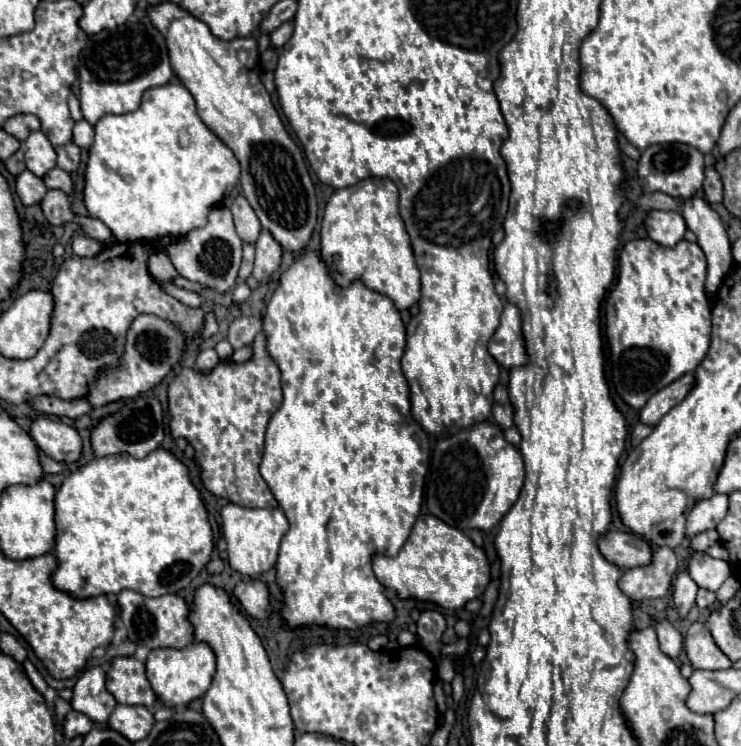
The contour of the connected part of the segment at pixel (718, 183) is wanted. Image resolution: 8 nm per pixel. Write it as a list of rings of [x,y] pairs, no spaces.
[[[712,167],[706,169],[706,181],[704,181],[704,193],[706,193],[706,199],[710,203],[720,203],[722,201],[722,179],[720,179],[720,173]]]

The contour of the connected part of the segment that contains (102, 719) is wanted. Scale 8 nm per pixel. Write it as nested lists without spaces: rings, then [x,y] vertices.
[[[100,667],[86,669],[78,677],[72,693],[72,707],[100,725],[106,723],[108,715],[116,707],[116,699],[106,691],[104,671]]]

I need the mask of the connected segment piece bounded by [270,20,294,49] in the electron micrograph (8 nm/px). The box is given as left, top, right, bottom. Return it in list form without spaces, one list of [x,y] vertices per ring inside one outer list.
[[[294,20],[283,23],[280,27],[270,34],[274,48],[281,49],[291,37],[294,29]]]

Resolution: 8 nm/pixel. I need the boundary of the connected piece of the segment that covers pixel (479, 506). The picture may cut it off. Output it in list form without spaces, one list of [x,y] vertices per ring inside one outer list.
[[[486,419],[436,441],[426,479],[426,505],[432,515],[452,527],[490,531],[518,499],[522,481],[522,455],[506,441],[500,425]]]

